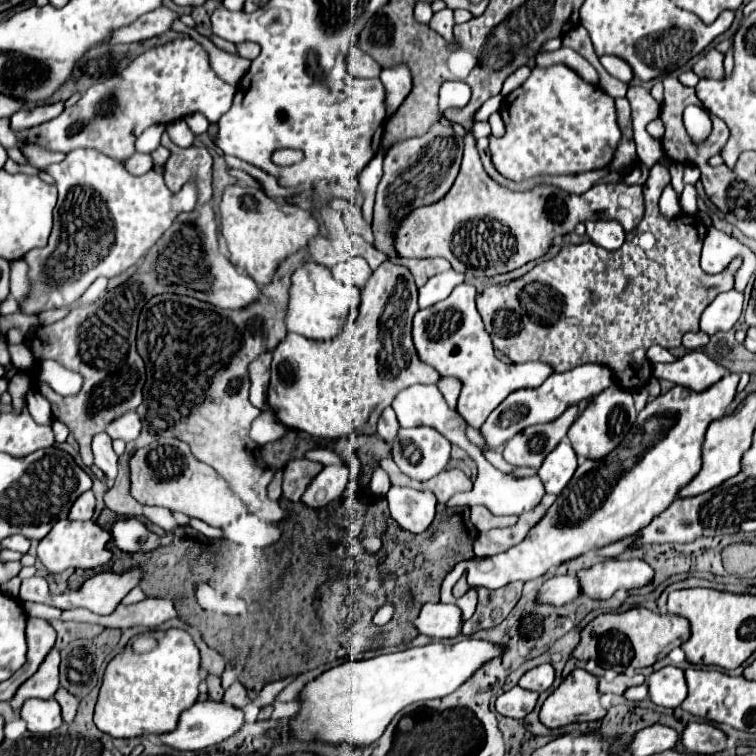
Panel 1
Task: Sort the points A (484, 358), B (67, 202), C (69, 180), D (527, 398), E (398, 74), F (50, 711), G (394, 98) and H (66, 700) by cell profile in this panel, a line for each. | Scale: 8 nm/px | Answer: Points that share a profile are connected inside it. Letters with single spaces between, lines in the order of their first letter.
A
B C
D
E G
F
H

